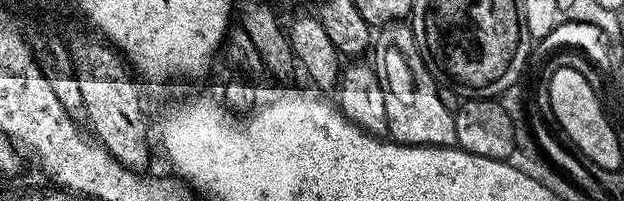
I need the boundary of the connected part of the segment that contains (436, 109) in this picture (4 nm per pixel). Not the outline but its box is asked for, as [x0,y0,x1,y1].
[373,22,456,148]

